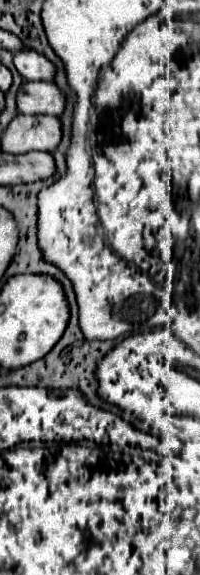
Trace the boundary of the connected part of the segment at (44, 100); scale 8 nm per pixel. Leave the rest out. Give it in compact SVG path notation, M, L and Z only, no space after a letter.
M27 81L17 93L19 113L33 115L63 115L65 95L51 81Z

